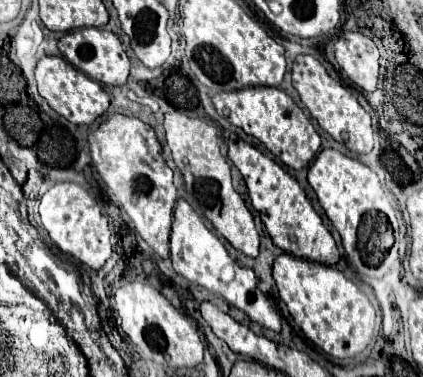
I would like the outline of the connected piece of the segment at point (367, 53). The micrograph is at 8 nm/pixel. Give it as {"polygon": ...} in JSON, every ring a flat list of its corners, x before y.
{"polygon":[[344,32,338,36,334,48,336,62,344,74,358,88,362,88,362,92,374,92,380,68,380,54,376,44,360,32]]}

